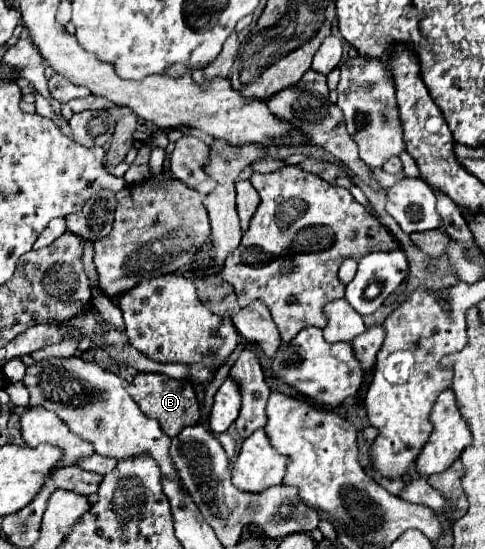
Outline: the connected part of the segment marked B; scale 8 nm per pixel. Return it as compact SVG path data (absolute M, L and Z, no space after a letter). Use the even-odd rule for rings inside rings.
M137 373L129 385L129 395L135 399L139 409L143 409L143 413L159 421L163 433L167 433L169 437L179 435L179 431L187 425L197 425L201 419L193 385L187 379L177 381L161 373Z

